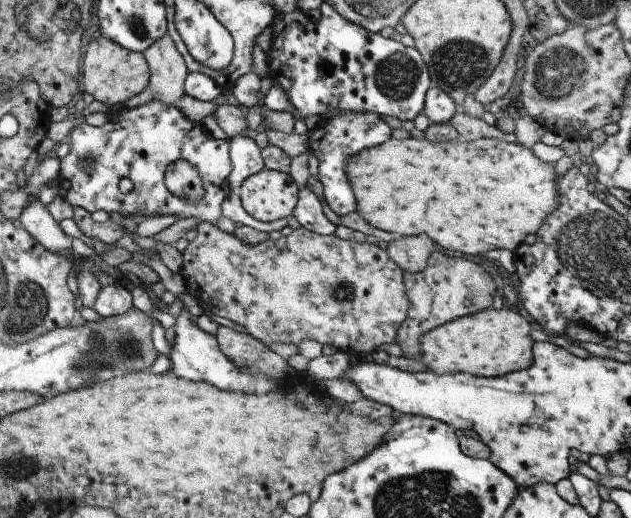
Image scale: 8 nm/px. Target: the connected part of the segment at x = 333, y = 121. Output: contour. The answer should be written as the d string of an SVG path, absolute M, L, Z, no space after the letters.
M367 111L343 112L330 118L322 118L315 128L306 132L308 152L313 153L318 161L316 179L323 186L323 199L339 217L355 211L355 200L344 172L346 161L362 149L387 141L390 133L391 128L387 122L381 120L378 114Z

